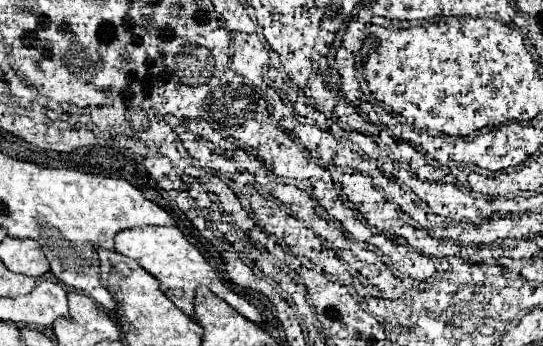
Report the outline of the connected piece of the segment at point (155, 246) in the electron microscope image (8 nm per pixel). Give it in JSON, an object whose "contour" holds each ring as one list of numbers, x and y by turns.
{"contour":[[132,227,132,229,124,229,116,235,114,249,118,253,122,253,124,257,132,257,142,269,146,269,152,277,156,277,160,281,160,291,164,291,164,295,168,299,172,299,172,303,178,309,182,309,186,315,192,315,196,287,206,285,214,295,224,299,240,315,244,315,246,319,250,319,254,323,262,323,262,313,254,305,250,305,244,297,230,291,230,287,218,277,214,267,198,253,196,247,192,247,188,243,188,239,180,233,178,227]]}

